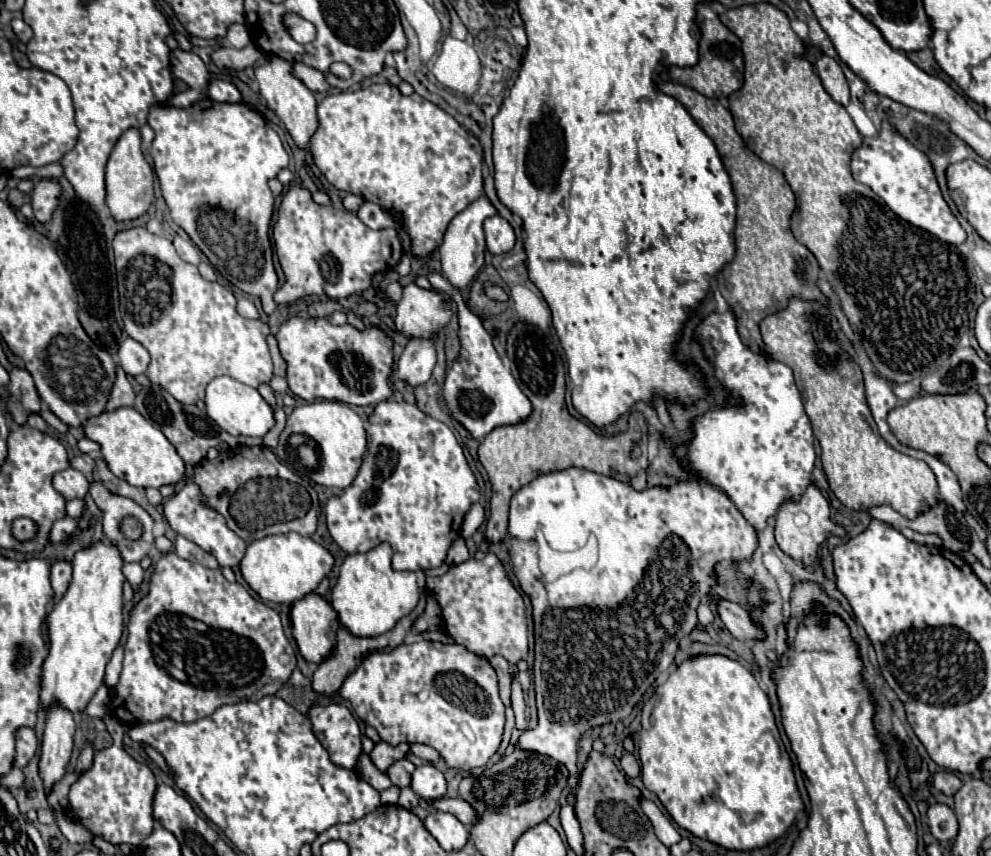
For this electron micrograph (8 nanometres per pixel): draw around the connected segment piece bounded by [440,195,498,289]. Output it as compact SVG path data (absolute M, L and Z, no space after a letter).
M486 195L478 197L476 201L472 201L464 211L460 211L450 227L448 227L448 233L444 237L444 243L440 247L440 261L442 261L442 271L444 271L444 277L458 289L464 289L472 277L478 273L478 269L484 265L484 249L486 249L486 243L484 243L484 219L492 217L492 215L498 215L496 207L490 203L490 199Z

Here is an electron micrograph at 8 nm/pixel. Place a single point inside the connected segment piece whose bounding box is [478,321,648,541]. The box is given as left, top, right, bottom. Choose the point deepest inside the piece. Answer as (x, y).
(550, 439)

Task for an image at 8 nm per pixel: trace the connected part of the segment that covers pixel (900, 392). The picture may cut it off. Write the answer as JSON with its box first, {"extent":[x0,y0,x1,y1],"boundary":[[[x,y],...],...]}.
{"extent":[894,385,922,401],"boundary":[[[894,385],[894,395],[902,401],[908,401],[908,399],[914,399],[918,397],[922,391],[918,385]]]}

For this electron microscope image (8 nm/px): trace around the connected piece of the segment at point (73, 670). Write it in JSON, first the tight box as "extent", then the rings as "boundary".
{"extent":[40,539,126,713],"boundary":[[[102,539],[92,541],[88,547],[78,551],[72,565],[74,575],[70,587],[48,615],[50,651],[42,667],[40,703],[44,709],[58,703],[72,713],[80,713],[102,685],[104,667],[120,643],[124,631],[122,593],[126,577],[122,573],[124,561],[118,547]]]}

